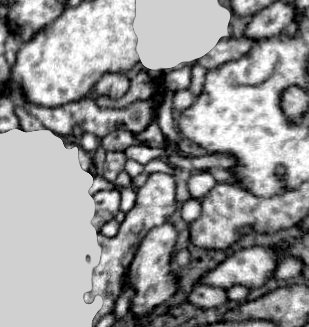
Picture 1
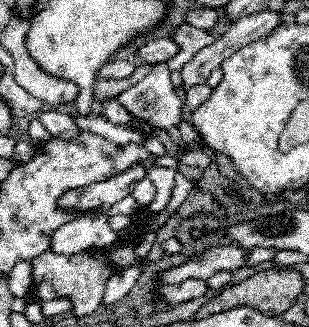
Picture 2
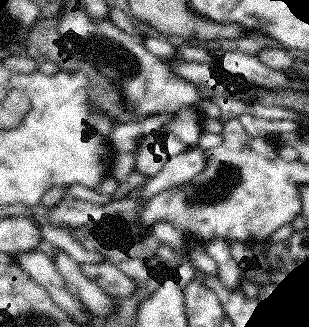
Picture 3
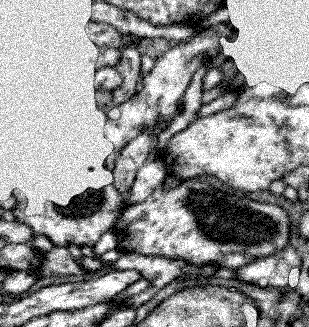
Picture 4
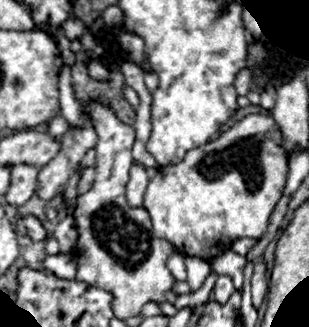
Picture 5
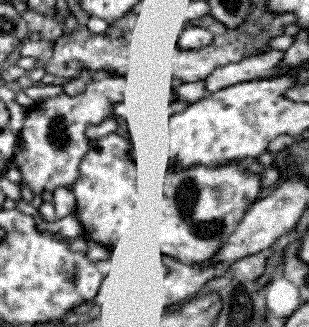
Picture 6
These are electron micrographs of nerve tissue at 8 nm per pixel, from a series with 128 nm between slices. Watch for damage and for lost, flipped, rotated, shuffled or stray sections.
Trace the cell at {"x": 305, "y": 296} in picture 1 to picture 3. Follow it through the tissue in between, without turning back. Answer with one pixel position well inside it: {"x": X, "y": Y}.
{"x": 162, "y": 6}

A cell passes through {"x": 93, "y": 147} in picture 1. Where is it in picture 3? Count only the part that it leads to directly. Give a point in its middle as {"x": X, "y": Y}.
{"x": 161, "y": 321}

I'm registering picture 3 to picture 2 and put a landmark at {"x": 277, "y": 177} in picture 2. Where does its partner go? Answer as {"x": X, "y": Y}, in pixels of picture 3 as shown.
{"x": 66, "y": 86}

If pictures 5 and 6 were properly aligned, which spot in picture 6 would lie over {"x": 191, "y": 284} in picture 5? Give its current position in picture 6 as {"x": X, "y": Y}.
{"x": 58, "y": 220}

